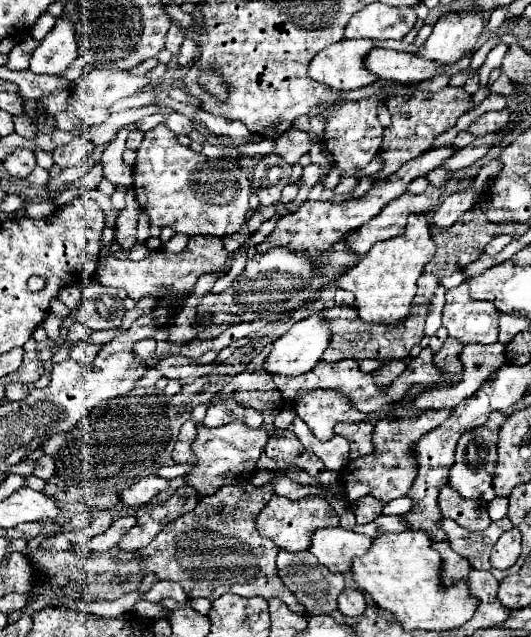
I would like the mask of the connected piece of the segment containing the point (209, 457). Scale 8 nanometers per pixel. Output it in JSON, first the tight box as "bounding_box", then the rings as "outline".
{"bounding_box":[184,422,270,498],"outline":[[[230,422],[218,428],[206,428],[198,424],[196,430],[198,430],[198,436],[192,442],[192,452],[196,454],[198,462],[192,466],[190,474],[186,474],[184,480],[186,484],[192,484],[198,490],[200,498],[212,496],[222,486],[228,486],[228,484],[248,482],[256,472],[256,462],[270,436],[268,430],[264,428],[252,430],[250,426],[244,426],[244,422]]]}

